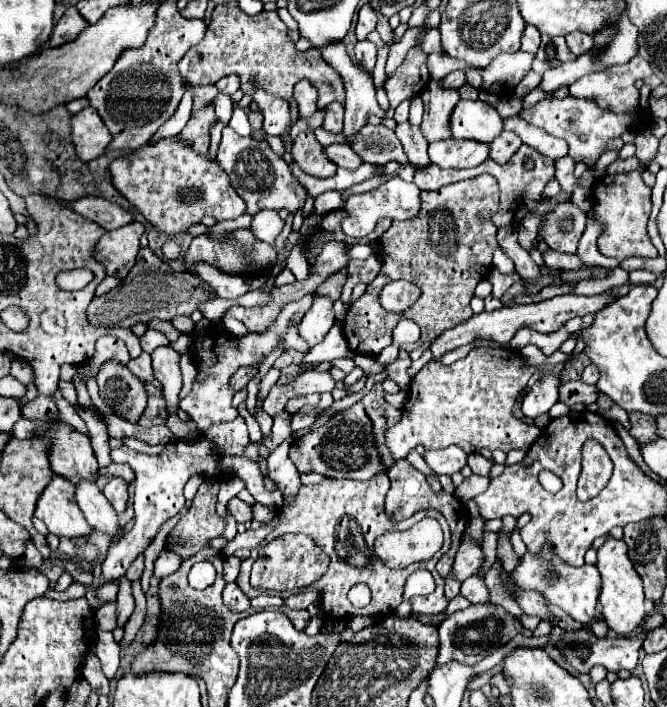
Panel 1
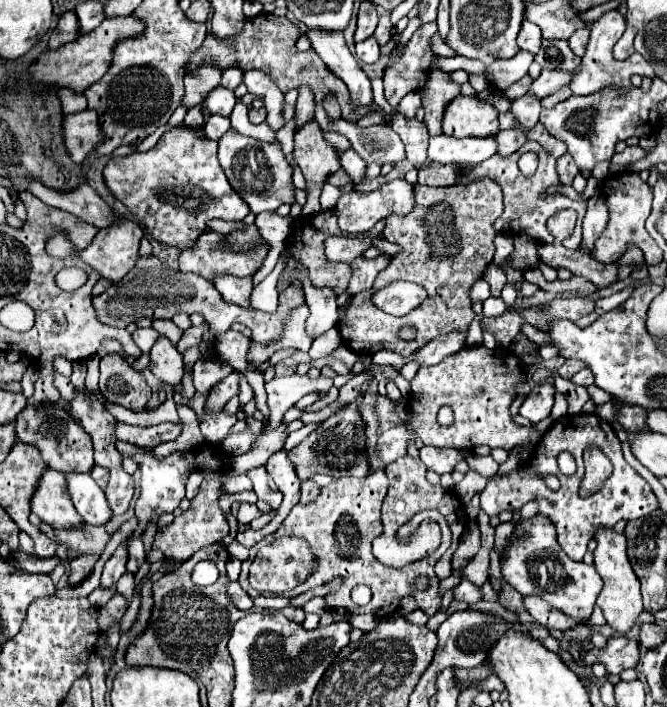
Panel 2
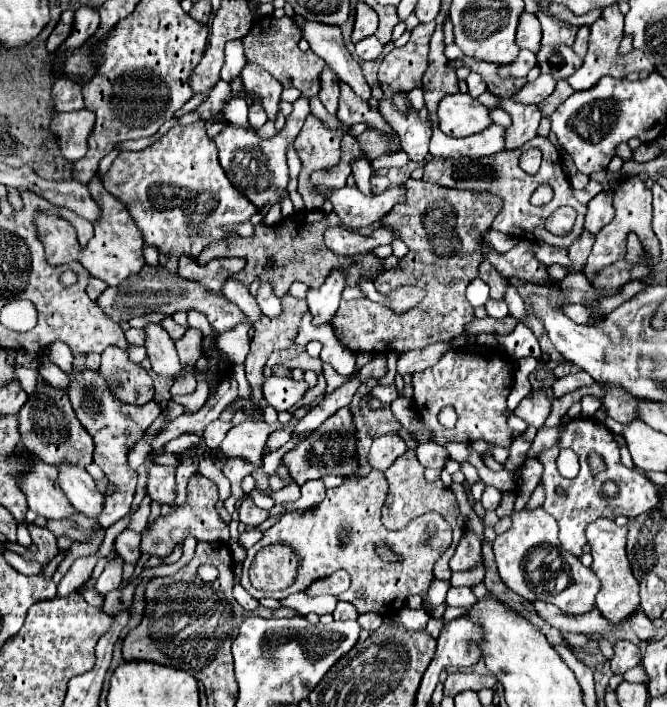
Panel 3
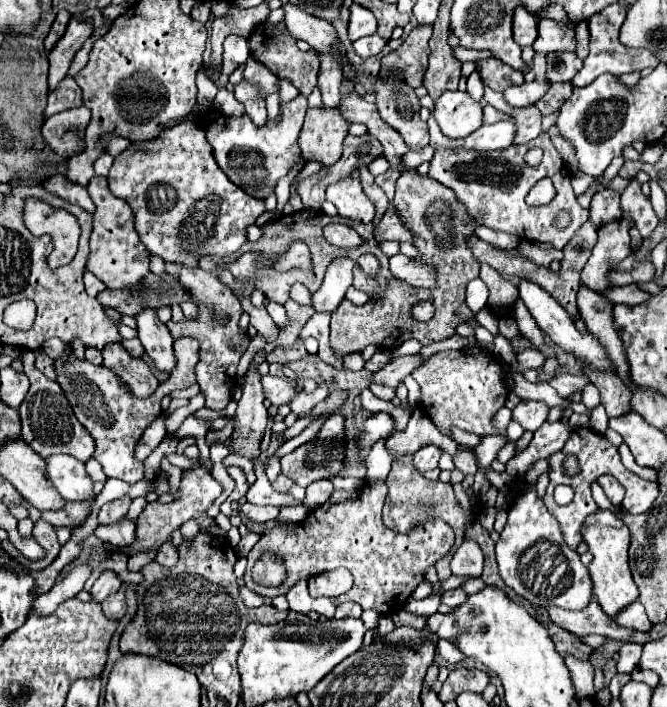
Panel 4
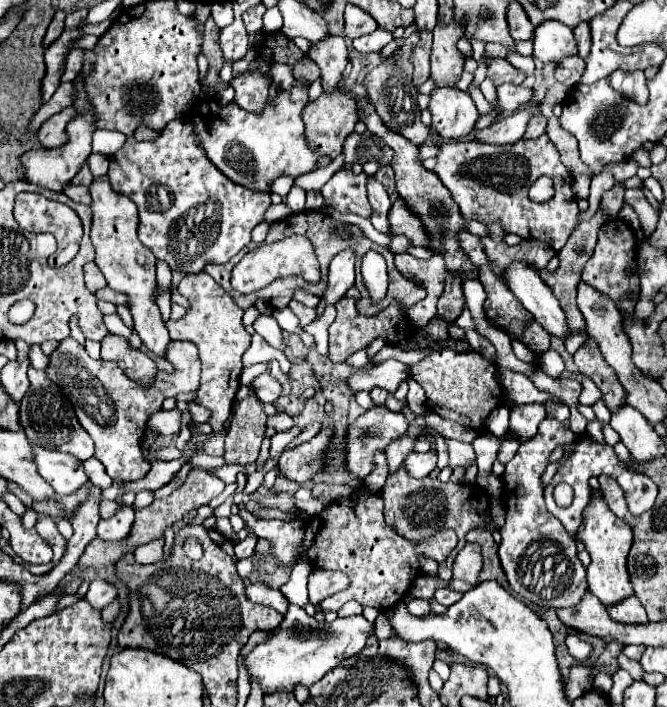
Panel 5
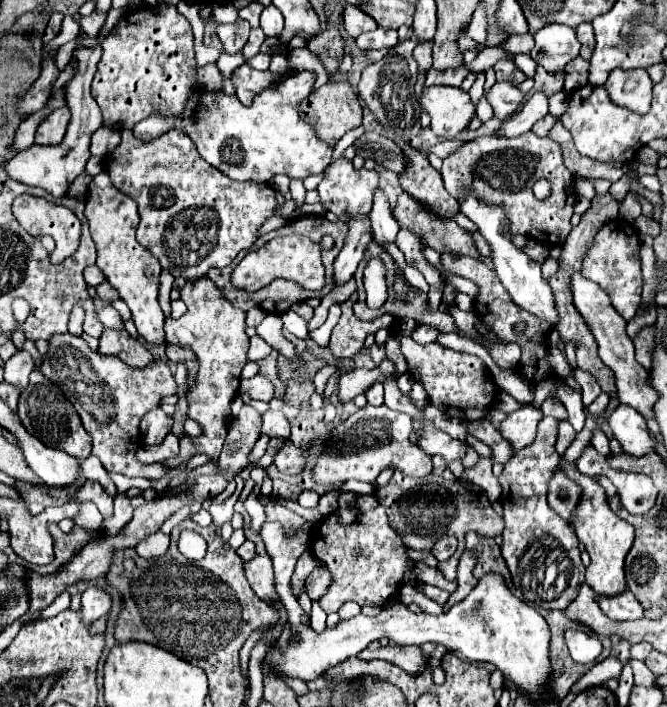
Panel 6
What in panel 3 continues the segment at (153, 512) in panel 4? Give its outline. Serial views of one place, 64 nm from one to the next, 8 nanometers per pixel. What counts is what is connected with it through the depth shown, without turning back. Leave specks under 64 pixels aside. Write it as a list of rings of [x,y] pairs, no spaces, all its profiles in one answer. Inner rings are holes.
[[[194,474],[188,482],[188,496],[186,502],[182,506],[174,506],[174,510],[166,516],[158,516],[152,526],[148,530],[142,532],[142,554],[148,556],[168,556],[174,550],[176,542],[184,542],[184,538],[188,534],[192,534],[196,540],[202,542],[214,542],[214,540],[222,540],[228,542],[230,534],[228,534],[228,526],[220,520],[218,512],[216,512],[216,502],[218,502],[218,486],[208,480],[202,474]]]

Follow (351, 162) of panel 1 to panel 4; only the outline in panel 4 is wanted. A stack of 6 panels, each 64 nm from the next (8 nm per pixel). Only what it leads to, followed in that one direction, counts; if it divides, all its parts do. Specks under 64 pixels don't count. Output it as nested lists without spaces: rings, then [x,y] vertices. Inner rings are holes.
[[[366,166],[360,168],[360,180],[362,180],[362,188],[364,188],[366,196],[368,196],[368,198],[374,202],[374,206],[376,206],[376,218],[374,218],[374,224],[378,226],[378,222],[382,220],[382,214],[388,210],[390,202],[388,202],[384,190],[374,182],[374,176],[368,172]]]

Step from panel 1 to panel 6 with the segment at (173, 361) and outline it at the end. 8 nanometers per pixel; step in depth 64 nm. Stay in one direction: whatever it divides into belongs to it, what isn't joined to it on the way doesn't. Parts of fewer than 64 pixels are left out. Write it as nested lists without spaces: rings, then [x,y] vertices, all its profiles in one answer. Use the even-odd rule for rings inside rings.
[[[100,172],[92,178],[86,194],[86,218],[90,224],[92,240],[96,242],[96,266],[104,272],[106,280],[118,290],[120,298],[128,304],[132,312],[132,320],[138,328],[138,334],[148,342],[164,342],[164,312],[158,304],[158,288],[160,288],[160,264],[158,260],[136,242],[136,226],[138,226],[138,208],[132,198],[118,192],[108,174]]]

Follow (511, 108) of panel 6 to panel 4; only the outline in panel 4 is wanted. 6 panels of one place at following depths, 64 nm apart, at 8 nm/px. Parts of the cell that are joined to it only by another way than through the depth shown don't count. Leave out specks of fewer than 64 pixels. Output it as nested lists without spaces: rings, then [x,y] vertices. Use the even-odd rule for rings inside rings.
[[[530,82],[530,84],[520,84],[520,86],[508,86],[504,88],[502,96],[512,108],[522,108],[522,106],[532,106],[536,100],[540,100],[548,90],[546,82]]]

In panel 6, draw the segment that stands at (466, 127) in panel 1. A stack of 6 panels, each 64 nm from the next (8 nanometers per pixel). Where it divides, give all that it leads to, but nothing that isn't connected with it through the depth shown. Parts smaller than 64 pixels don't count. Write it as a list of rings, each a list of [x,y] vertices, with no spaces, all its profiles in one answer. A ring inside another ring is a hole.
[[[424,86],[420,106],[432,118],[432,132],[442,138],[454,138],[474,118],[474,106],[468,92],[452,86]]]

